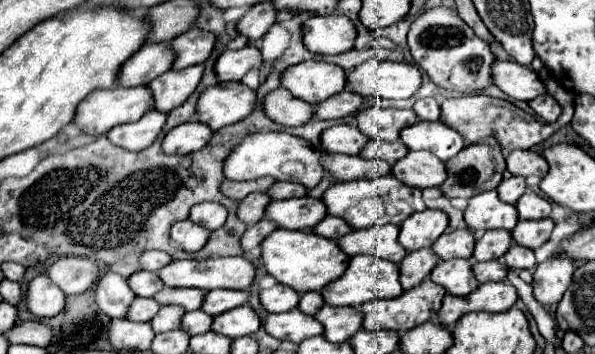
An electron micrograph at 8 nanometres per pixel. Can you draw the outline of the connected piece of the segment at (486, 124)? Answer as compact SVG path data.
M549 78L545 81L546 88L549 95L555 97L555 101L561 105L561 115L557 121L553 123L543 123L543 121L537 121L533 115L525 113L523 109L519 109L517 105L505 101L505 99L493 99L493 97L485 97L485 95L467 95L467 97L457 97L457 99L445 99L441 103L441 117L439 121L445 123L447 127L455 129L465 145L471 145L471 143L477 143L489 135L493 135L501 149L503 149L503 155L515 151L515 149L531 149L533 145L545 141L547 137L551 137L555 131L559 131L563 125L567 125L573 117L573 93L567 91L565 87L559 85L559 81L555 81L555 78Z

